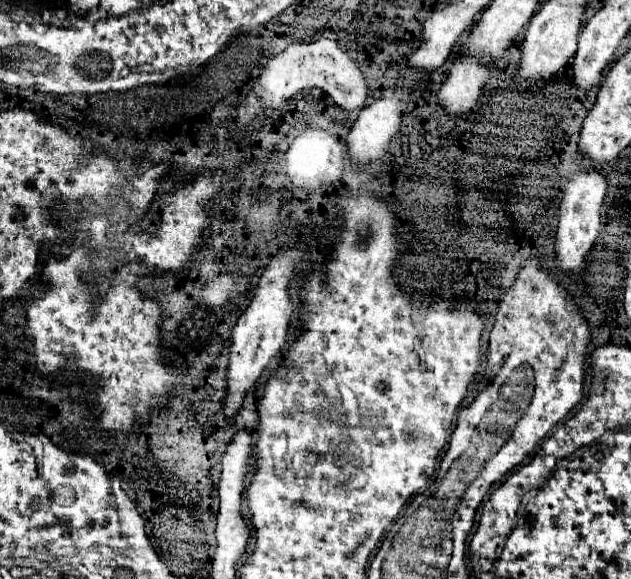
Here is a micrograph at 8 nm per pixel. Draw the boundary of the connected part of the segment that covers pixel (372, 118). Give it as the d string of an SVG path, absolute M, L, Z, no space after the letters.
M396 86L396 88L388 88L380 100L366 106L364 110L360 110L358 120L354 122L354 126L346 138L348 140L348 152L352 154L352 158L360 164L368 164L368 162L386 158L388 144L398 134L400 118L406 112L406 108L414 108L414 92L408 86Z

